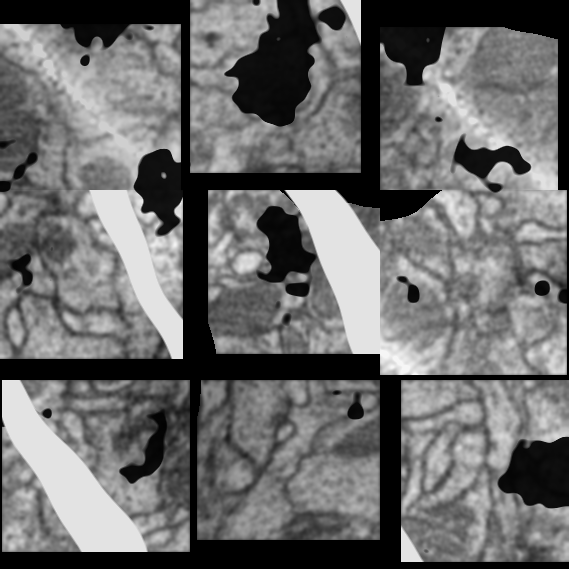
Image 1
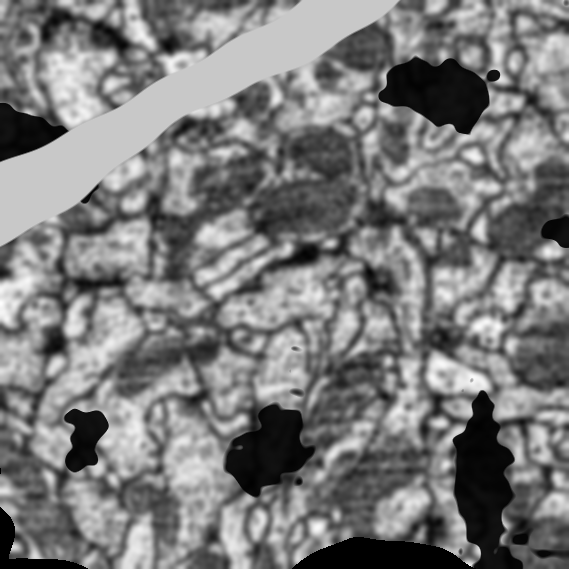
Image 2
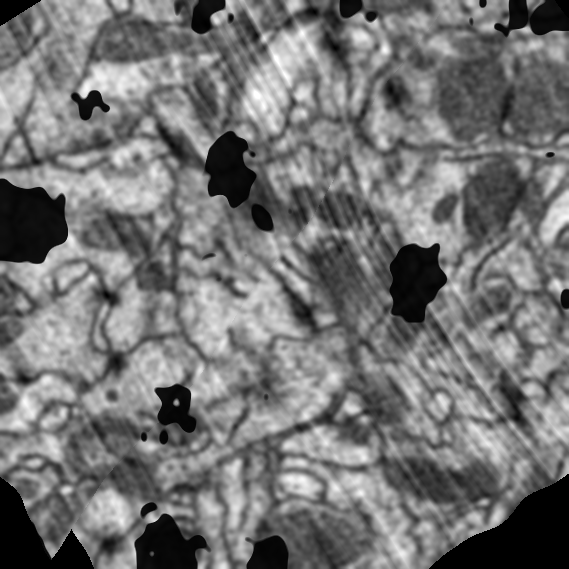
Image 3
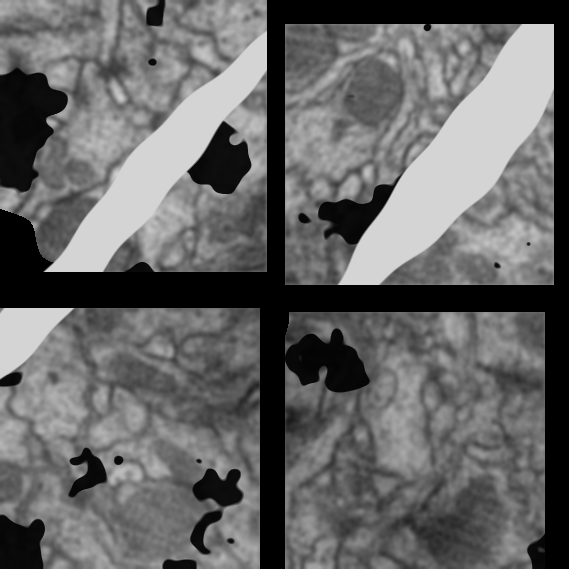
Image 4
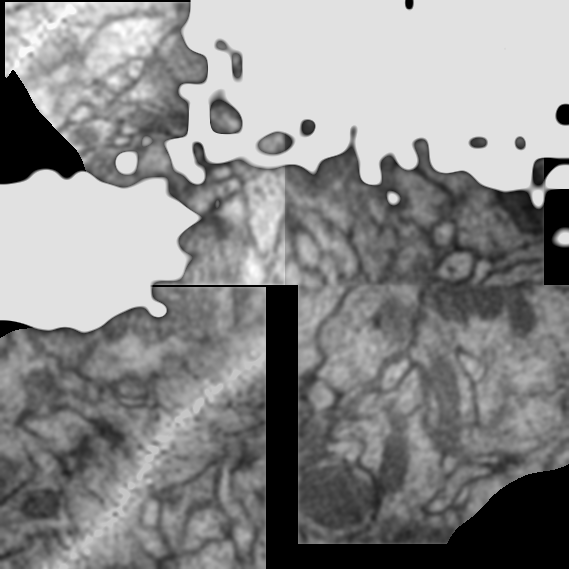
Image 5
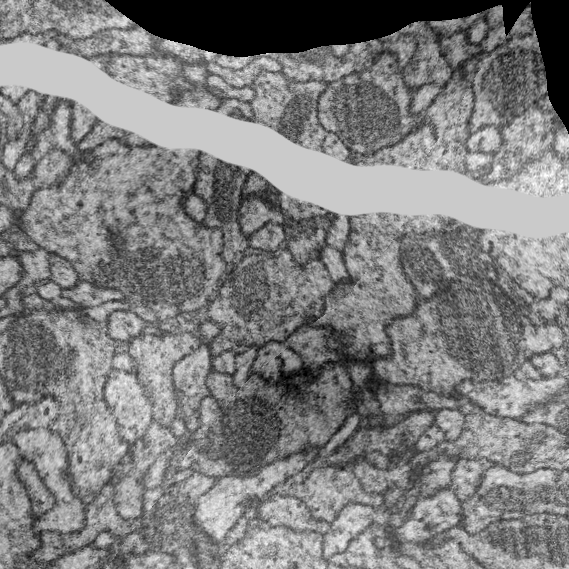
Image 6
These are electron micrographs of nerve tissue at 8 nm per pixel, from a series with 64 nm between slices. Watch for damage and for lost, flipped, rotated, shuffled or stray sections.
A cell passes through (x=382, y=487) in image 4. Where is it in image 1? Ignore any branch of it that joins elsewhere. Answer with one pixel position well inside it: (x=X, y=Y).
(x=22, y=472)

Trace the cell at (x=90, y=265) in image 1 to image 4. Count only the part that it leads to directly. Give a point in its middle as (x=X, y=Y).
(x=130, y=60)

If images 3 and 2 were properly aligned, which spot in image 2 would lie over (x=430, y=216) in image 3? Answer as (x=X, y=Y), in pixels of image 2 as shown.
(x=320, y=92)

